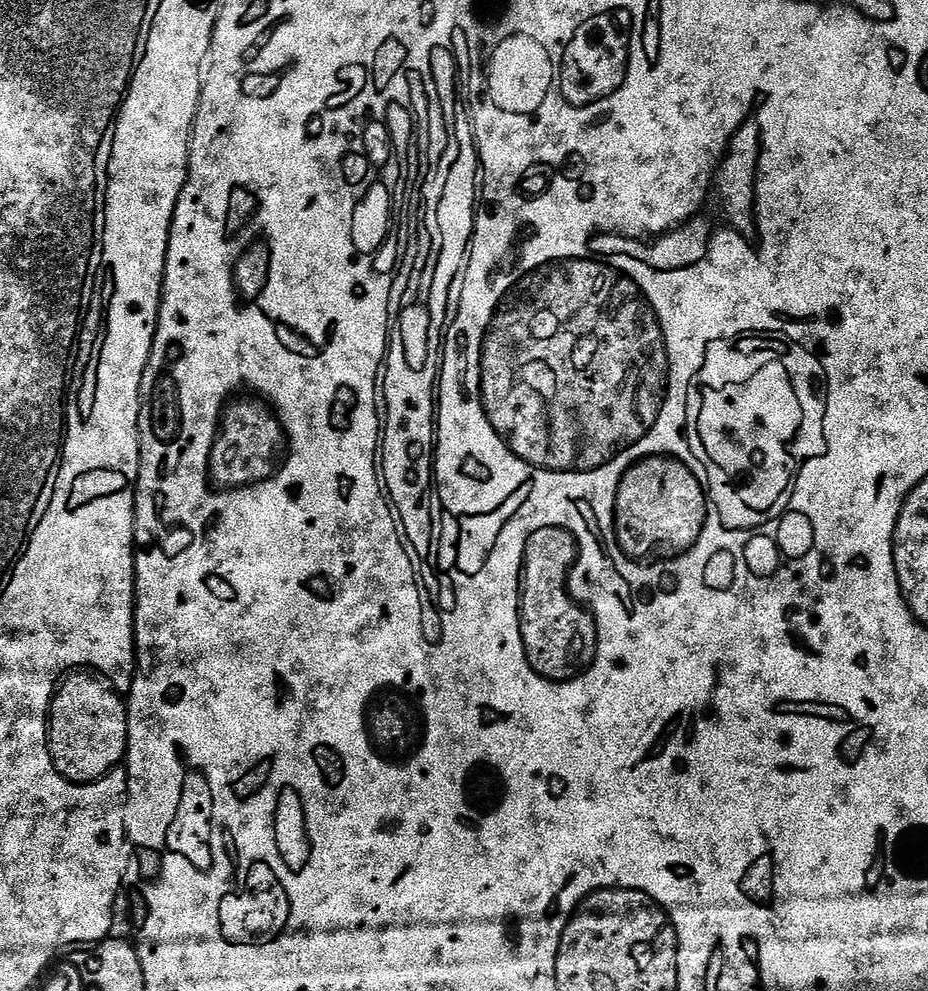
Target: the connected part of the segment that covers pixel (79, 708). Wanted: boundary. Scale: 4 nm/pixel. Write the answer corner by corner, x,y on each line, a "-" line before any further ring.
92,674
65,675
52,698
52,707
48,710
48,749
56,767
56,773
70,781
71,784
95,784
96,781
101,780
106,771
105,765
100,765
96,760
84,760
84,755
95,754
95,744
100,744
107,738
108,728
116,724
115,716
123,717
125,712
125,697
109,687
103,679

